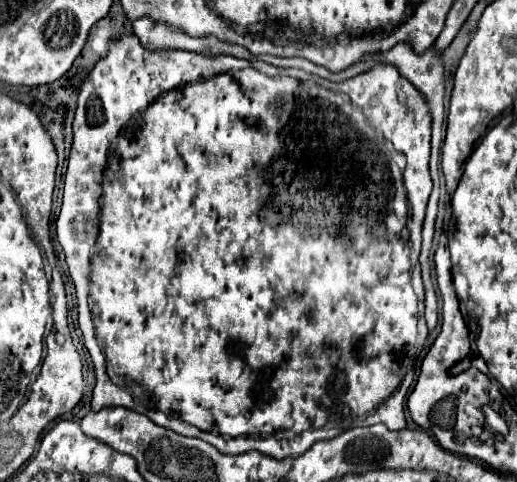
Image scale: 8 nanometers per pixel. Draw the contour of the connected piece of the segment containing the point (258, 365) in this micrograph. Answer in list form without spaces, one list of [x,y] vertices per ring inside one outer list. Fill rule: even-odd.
[[[131,34],[131,36],[123,36],[123,38],[119,38],[119,40],[117,40],[117,42],[113,42],[113,44],[111,44],[111,50],[109,50],[109,54],[107,54],[107,56],[105,56],[105,58],[103,58],[103,60],[99,60],[99,62],[97,62],[97,64],[95,64],[95,68],[93,68],[93,70],[91,70],[91,74],[89,74],[89,76],[87,76],[87,78],[85,78],[85,82],[83,82],[83,86],[81,86],[81,92],[79,92],[79,100],[77,100],[77,112],[75,112],[75,122],[73,122],[73,146],[71,146],[71,154],[69,154],[69,168],[67,168],[67,176],[65,176],[65,194],[63,194],[63,206],[61,206],[61,214],[59,214],[59,218],[57,218],[57,240],[59,240],[59,244],[61,244],[61,248],[63,248],[63,252],[65,252],[65,260],[67,260],[67,266],[69,266],[69,274],[71,274],[71,280],[73,280],[73,284],[75,284],[75,290],[77,290],[77,310],[79,310],[79,316],[77,316],[77,322],[79,322],[79,328],[80,328],[80,329],[81,329],[81,332],[82,332],[82,334],[83,334],[83,340],[84,340],[84,344],[85,344],[85,346],[86,346],[86,348],[87,348],[87,350],[89,350],[89,354],[91,354],[91,360],[93,360],[93,366],[95,366],[95,378],[97,378],[97,384],[95,384],[95,390],[93,390],[93,400],[91,400],[91,408],[93,408],[93,410],[95,410],[95,412],[99,412],[99,410],[103,410],[103,408],[115,408],[115,406],[123,406],[123,408],[129,408],[129,410],[135,410],[135,412],[141,412],[141,414],[147,414],[147,416],[151,416],[151,420],[153,420],[153,422],[155,422],[155,424],[159,424],[159,426],[165,426],[165,428],[171,428],[171,430],[175,430],[175,432],[177,432],[177,434],[183,434],[183,436],[193,436],[193,438],[201,438],[201,440],[205,440],[205,442],[209,442],[209,444],[213,444],[213,446],[215,446],[215,448],[217,448],[217,450],[219,450],[219,452],[223,452],[223,454],[245,454],[245,452],[249,452],[249,450],[259,450],[259,452],[263,452],[263,454],[267,454],[267,456],[271,456],[271,458],[279,458],[279,460],[281,460],[281,458],[287,458],[287,456],[299,456],[299,454],[303,454],[303,452],[307,452],[307,450],[309,450],[309,448],[311,448],[311,446],[313,446],[313,444],[315,444],[315,442],[317,442],[317,440],[329,440],[329,438],[335,438],[335,436],[339,436],[339,434],[341,434],[341,430],[347,430],[347,428],[351,428],[351,426],[349,426],[349,424],[353,424],[353,420],[355,420],[355,418],[359,418],[359,416],[363,416],[363,414],[367,414],[367,412],[369,412],[369,414],[367,414],[367,416],[363,416],[363,418],[361,418],[361,420],[359,420],[359,424],[361,424],[361,426],[373,426],[373,424],[377,424],[377,422],[383,422],[383,424],[385,424],[385,426],[387,426],[387,428],[389,428],[389,430],[403,430],[403,428],[405,428],[405,398],[407,398],[407,392],[409,392],[409,388],[411,388],[411,384],[413,384],[413,372],[407,372],[407,374],[406,374],[406,375],[405,375],[405,370],[403,370],[403,360],[405,360],[405,358],[411,358],[411,357],[412,357],[412,358],[416,358],[416,359],[417,359],[417,357],[416,357],[416,355],[418,355],[418,354],[419,354],[419,353],[420,353],[420,352],[421,352],[421,350],[422,350],[422,348],[423,348],[423,347],[422,347],[422,346],[424,346],[424,344],[425,344],[425,341],[426,341],[426,339],[423,339],[423,340],[422,340],[422,344],[421,344],[421,345],[418,345],[418,344],[417,344],[417,341],[418,341],[418,337],[419,337],[419,332],[418,332],[418,318],[419,318],[419,324],[425,324],[425,320],[423,320],[423,300],[421,300],[421,298],[419,298],[419,300],[418,300],[418,296],[423,296],[423,294],[421,294],[421,292],[417,292],[417,294],[415,294],[415,292],[414,292],[414,288],[413,288],[413,287],[412,287],[412,281],[411,281],[411,271],[412,271],[412,270],[413,270],[413,282],[415,282],[415,280],[421,280],[421,270],[419,270],[419,262],[417,262],[417,258],[419,258],[419,248],[421,248],[421,226],[423,226],[423,218],[425,218],[425,208],[427,208],[427,200],[429,200],[429,194],[431,194],[431,174],[429,174],[429,138],[431,138],[431,116],[429,116],[429,108],[427,108],[427,104],[425,104],[425,100],[423,100],[423,96],[421,96],[421,94],[419,94],[419,92],[417,92],[417,90],[415,90],[415,88],[413,88],[413,86],[411,86],[411,84],[409,84],[409,82],[407,82],[407,80],[405,80],[405,78],[403,78],[403,76],[399,76],[399,72],[397,72],[397,68],[395,68],[395,66],[375,66],[375,68],[373,68],[373,70],[369,70],[369,72],[365,72],[365,74],[359,74],[359,76],[355,76],[355,78],[351,78],[351,80],[345,80],[345,82],[339,82],[339,84],[331,84],[331,82],[327,82],[327,80],[321,80],[321,82],[319,82],[319,84],[325,84],[325,86],[327,86],[327,88],[331,88],[331,90],[333,90],[333,92],[331,92],[331,90],[327,90],[327,88],[323,88],[323,86],[319,86],[319,84],[313,84],[313,82],[299,82],[299,80],[295,80],[295,78],[289,78],[289,76],[281,76],[281,78],[269,78],[269,76],[265,76],[265,74],[261,74],[261,72],[257,72],[257,70],[253,70],[253,68],[247,68],[247,66],[251,66],[251,62],[247,62],[247,60],[239,60],[239,58],[231,58],[231,56],[217,56],[217,58],[215,58],[215,60],[211,60],[211,58],[209,58],[209,56],[199,56],[199,54],[193,54],[193,52],[147,52],[147,50],[145,50],[145,48],[143,48],[143,46],[141,46],[141,44],[139,44],[139,40],[135,40],[135,36],[133,36],[133,34]],[[115,138],[117,138],[117,146],[115,146],[115,149],[114,149],[114,152],[113,152],[113,156],[112,156],[112,158],[109,158],[109,159],[108,159],[108,164],[107,164],[107,156],[109,156],[109,148],[111,148],[111,142],[113,142],[113,140],[115,140]],[[404,161],[405,161],[405,162],[406,162],[406,163],[407,163],[407,166],[405,166],[405,168],[404,168],[404,170],[405,170],[405,172],[403,172],[403,171],[402,171],[402,170],[401,170],[401,169],[400,169],[400,167],[399,167],[399,166],[400,166],[400,165],[401,165],[401,164],[402,164],[402,162],[404,162]],[[393,192],[395,192],[395,228],[387,228],[387,216],[389,216],[389,214],[391,214],[391,210],[393,210]],[[89,264],[91,264],[91,300],[93,300],[93,304],[89,304]],[[111,379],[112,379],[112,380],[113,380],[113,381],[114,381],[114,382],[115,382],[115,383],[116,383],[116,384],[117,384],[117,385],[120,385],[120,386],[125,386],[125,385],[128,385],[128,386],[125,386],[125,387],[131,387],[131,388],[133,388],[133,394],[135,394],[135,398],[137,398],[137,400],[139,400],[139,402],[141,402],[141,404],[143,404],[143,406],[147,406],[147,408],[155,408],[155,406],[157,406],[157,408],[159,408],[159,410],[161,410],[161,412],[159,412],[159,410],[145,410],[145,408],[143,408],[143,406],[137,406],[137,404],[135,404],[135,402],[133,402],[133,398],[131,398],[131,394],[129,394],[129,392],[127,392],[127,390],[125,390],[125,388],[119,388],[119,386],[115,386],[115,384],[113,384],[113,382],[111,382]],[[281,432],[295,432],[295,434],[301,434],[301,432],[303,432],[303,436],[293,436],[293,438],[291,438],[291,440],[275,440],[275,438],[259,438],[259,440],[255,440],[255,438],[249,438],[249,436],[279,436],[279,434],[281,434]]]

